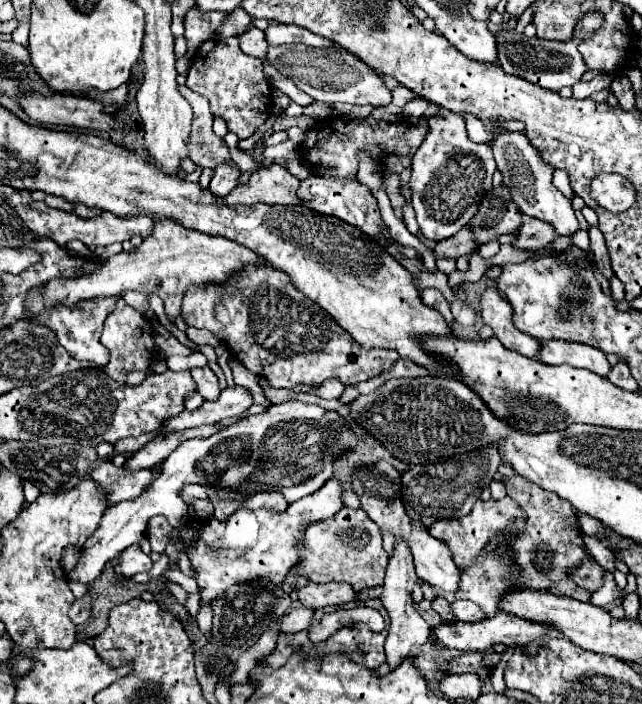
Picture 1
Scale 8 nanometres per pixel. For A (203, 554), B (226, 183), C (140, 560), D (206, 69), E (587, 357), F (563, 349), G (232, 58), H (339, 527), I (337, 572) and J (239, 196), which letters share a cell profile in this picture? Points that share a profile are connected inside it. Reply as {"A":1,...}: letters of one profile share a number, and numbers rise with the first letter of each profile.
{"A":1,"B":2,"C":3,"D":4,"E":5,"F":5,"G":4,"H":6,"I":6,"J":7}

